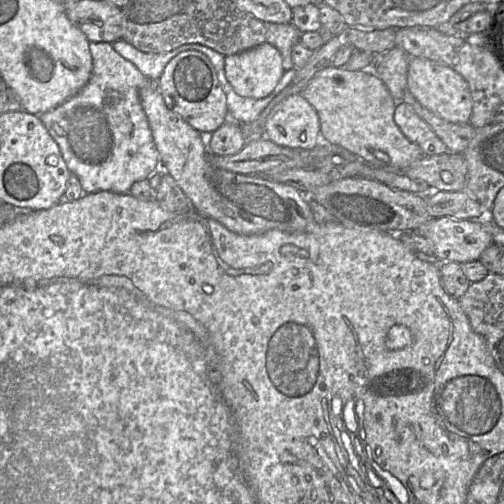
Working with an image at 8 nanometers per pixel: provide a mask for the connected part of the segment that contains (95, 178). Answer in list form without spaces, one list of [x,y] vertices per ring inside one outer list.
[[[292,23],[266,24],[266,42],[280,52],[285,72],[274,91],[262,99],[238,95],[226,78],[225,56],[200,44],[185,44],[170,52],[155,54],[142,52],[123,39],[113,43],[90,42],[93,69],[88,82],[65,102],[38,116],[58,144],[70,174],[79,179],[84,193],[129,193],[135,182],[146,180],[158,171],[164,171],[139,98],[139,89],[146,81],[157,82],[169,61],[181,52],[201,52],[217,72],[226,95],[229,120],[238,124],[252,123],[293,80],[297,69],[294,68],[291,52],[293,46],[299,42],[300,35]]]

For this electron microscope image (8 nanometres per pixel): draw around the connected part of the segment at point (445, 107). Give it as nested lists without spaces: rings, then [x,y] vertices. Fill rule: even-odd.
[[[411,57],[407,86],[416,100],[438,117],[451,123],[469,123],[473,107],[470,88],[467,81],[452,68],[426,58]]]

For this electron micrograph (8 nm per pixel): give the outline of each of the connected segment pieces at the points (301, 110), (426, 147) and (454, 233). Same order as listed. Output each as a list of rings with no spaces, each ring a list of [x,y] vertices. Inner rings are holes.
[[[301,94],[289,96],[269,114],[265,137],[291,149],[315,149],[322,143],[319,116]]]
[[[399,102],[395,110],[394,120],[403,135],[409,141],[417,144],[425,156],[441,155],[448,152],[443,141],[410,105]]]
[[[451,217],[433,218],[422,224],[416,230],[421,236],[428,239],[434,247],[434,256],[441,263],[457,262],[466,263],[478,260],[481,253],[493,244],[490,228],[491,221],[454,219]]]

